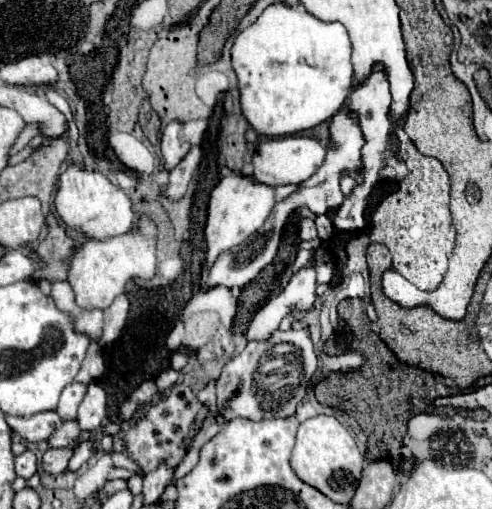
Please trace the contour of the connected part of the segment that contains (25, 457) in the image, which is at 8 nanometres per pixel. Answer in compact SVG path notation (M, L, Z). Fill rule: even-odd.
M24 451L16 457L16 475L30 479L36 473L36 455L32 451Z

